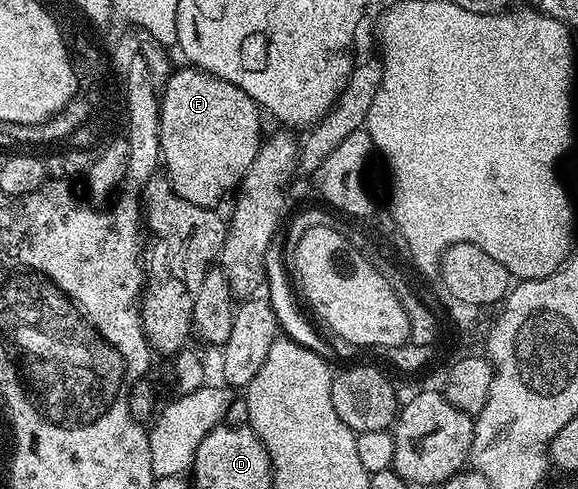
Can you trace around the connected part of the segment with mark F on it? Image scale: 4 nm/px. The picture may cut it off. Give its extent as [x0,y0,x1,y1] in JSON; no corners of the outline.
[159,68,264,209]

